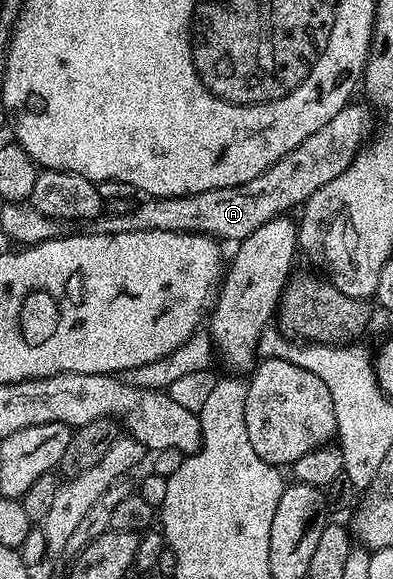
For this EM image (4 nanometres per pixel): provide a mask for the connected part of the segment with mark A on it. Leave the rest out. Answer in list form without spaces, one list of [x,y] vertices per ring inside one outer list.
[[[347,104],[343,111],[339,111],[339,115],[335,115],[335,119],[331,119],[331,123],[323,123],[315,135],[307,135],[299,147],[287,151],[283,159],[267,167],[263,175],[255,175],[251,183],[230,189],[199,191],[182,197],[145,197],[141,202],[138,200],[133,209],[121,215],[102,212],[94,221],[88,222],[88,232],[99,235],[119,235],[127,231],[204,233],[221,243],[240,243],[247,239],[247,235],[251,235],[251,231],[263,227],[263,223],[304,205],[306,199],[323,187],[323,183],[331,183],[331,179],[343,175],[343,171],[351,167],[357,154],[374,136],[373,116],[374,110],[368,104]]]

